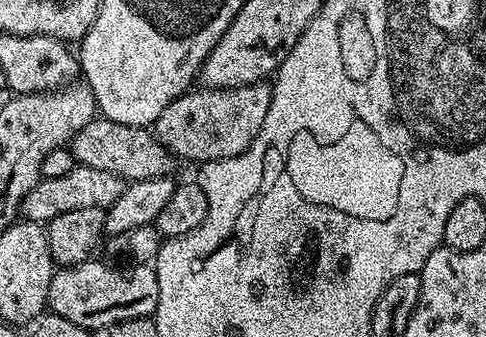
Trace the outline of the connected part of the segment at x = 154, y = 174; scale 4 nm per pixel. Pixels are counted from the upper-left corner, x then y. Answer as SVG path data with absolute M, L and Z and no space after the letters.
M96 117L84 126L71 143L73 157L80 165L103 168L103 172L115 172L129 182L167 178L174 172L174 155L169 152L153 132L140 126L119 124L110 118Z

